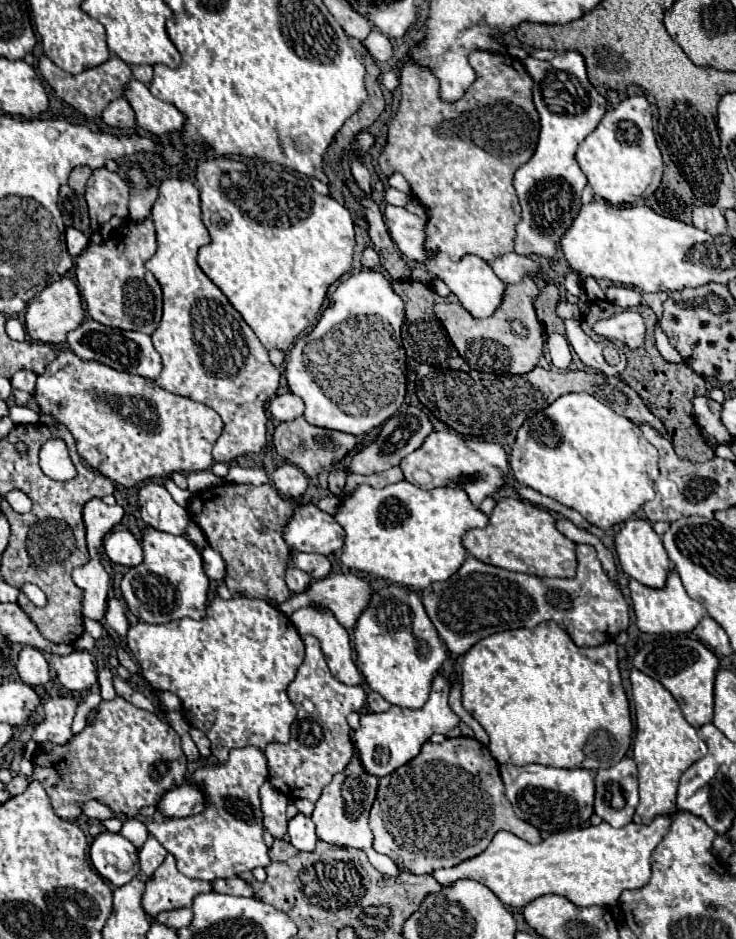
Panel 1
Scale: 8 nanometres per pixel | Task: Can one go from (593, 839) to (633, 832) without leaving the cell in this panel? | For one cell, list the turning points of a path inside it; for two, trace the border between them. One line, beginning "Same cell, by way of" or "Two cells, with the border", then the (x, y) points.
Same cell, by way of (608, 833), (617, 843)

